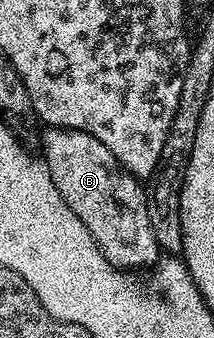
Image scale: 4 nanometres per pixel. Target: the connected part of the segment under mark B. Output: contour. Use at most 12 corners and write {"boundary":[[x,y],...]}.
{"boundary":[[42,130],[58,194],[125,271],[161,250],[146,188],[87,132]]}

